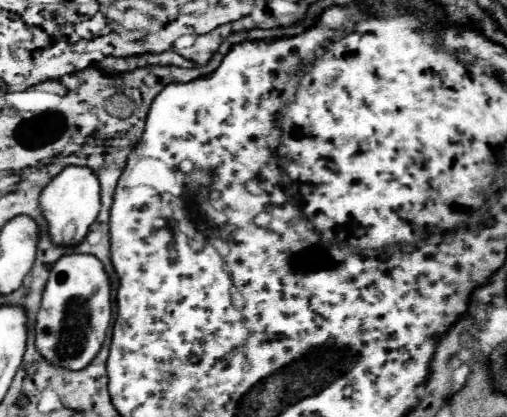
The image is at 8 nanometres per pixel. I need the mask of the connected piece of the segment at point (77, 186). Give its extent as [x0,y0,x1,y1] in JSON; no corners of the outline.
[40,166,100,244]

